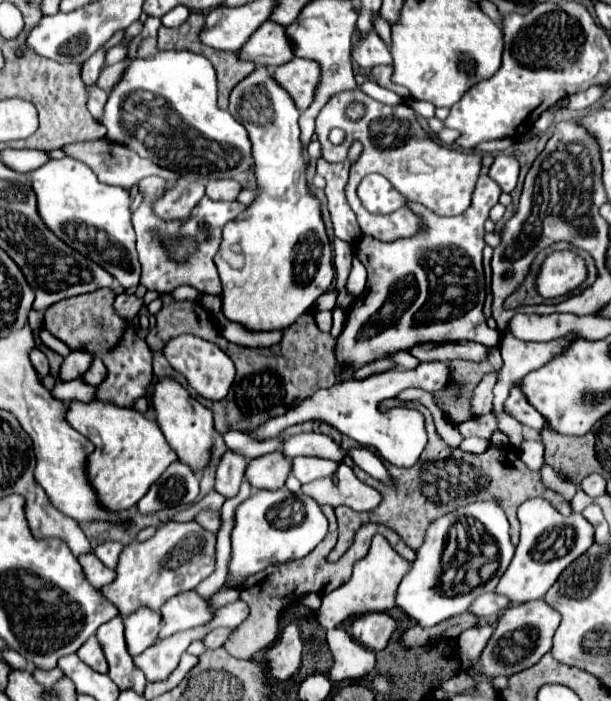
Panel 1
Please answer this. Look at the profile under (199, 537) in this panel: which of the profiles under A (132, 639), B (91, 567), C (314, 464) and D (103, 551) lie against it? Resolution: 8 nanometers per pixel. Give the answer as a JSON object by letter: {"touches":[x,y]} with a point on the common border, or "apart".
{"A":{"touches":[140,608]},"B":{"touches":[111,581]},"C":"apart","D":{"touches":[119,557]}}

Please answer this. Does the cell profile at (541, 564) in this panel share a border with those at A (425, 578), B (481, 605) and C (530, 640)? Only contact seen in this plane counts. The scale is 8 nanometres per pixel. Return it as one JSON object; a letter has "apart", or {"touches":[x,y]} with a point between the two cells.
{"A":{"touches":[506,570]},"B":{"touches":[503,595]},"C":{"touches":[527,601]}}

